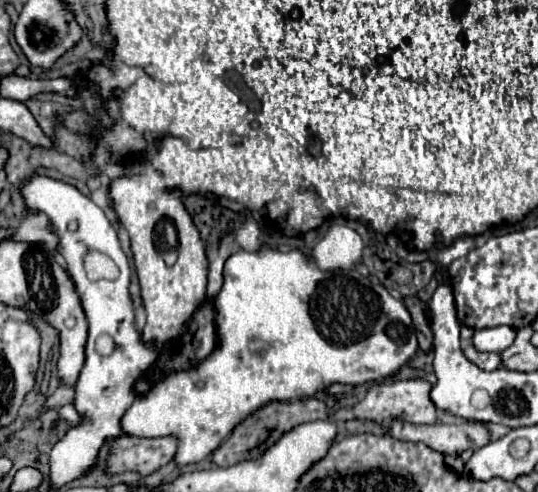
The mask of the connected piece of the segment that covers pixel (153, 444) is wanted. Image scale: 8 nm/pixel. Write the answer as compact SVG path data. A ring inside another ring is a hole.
M123 434L111 440L111 450L109 450L105 472L121 474L121 472L131 470L141 476L147 476L173 460L177 444L179 440L175 436L137 438L137 436Z

